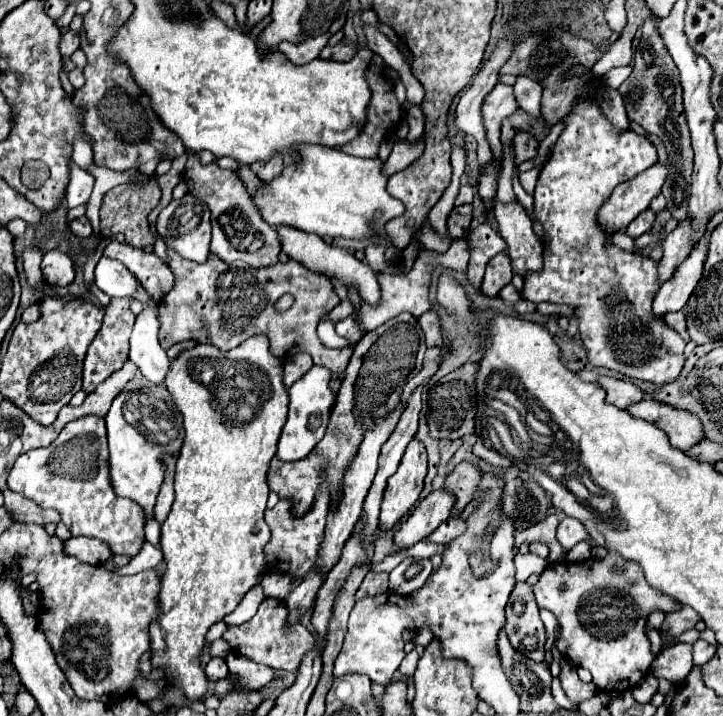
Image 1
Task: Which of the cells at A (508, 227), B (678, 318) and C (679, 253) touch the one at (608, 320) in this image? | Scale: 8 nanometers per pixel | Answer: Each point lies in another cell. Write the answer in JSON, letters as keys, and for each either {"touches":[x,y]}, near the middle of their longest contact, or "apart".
{"A":{"touches":[542,261]},"B":{"touches":[672,327]},"C":{"touches":[658,273]}}

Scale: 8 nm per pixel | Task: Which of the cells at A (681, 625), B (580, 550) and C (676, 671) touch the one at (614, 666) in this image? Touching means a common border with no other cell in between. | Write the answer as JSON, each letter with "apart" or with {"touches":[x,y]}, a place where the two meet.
{"A":{"touches":[675,610]},"B":{"touches":[580,561]},"C":{"touches":[651,665]}}

